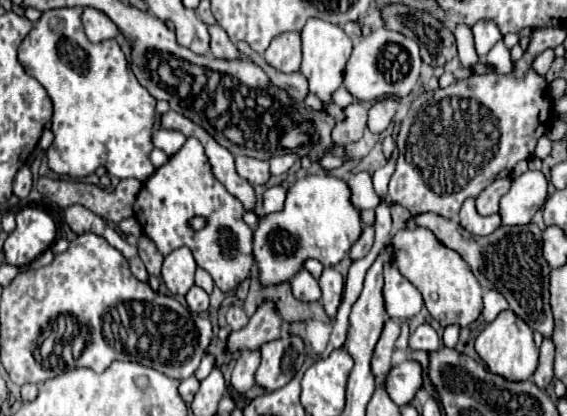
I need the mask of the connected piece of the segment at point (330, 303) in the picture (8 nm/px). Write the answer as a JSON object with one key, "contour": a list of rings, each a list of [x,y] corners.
{"contour":[[[325,269],[321,279],[319,279],[319,287],[323,291],[321,303],[325,307],[325,313],[331,317],[331,321],[335,321],[335,313],[341,305],[341,295],[343,295],[343,277],[339,271],[335,269]]]}

